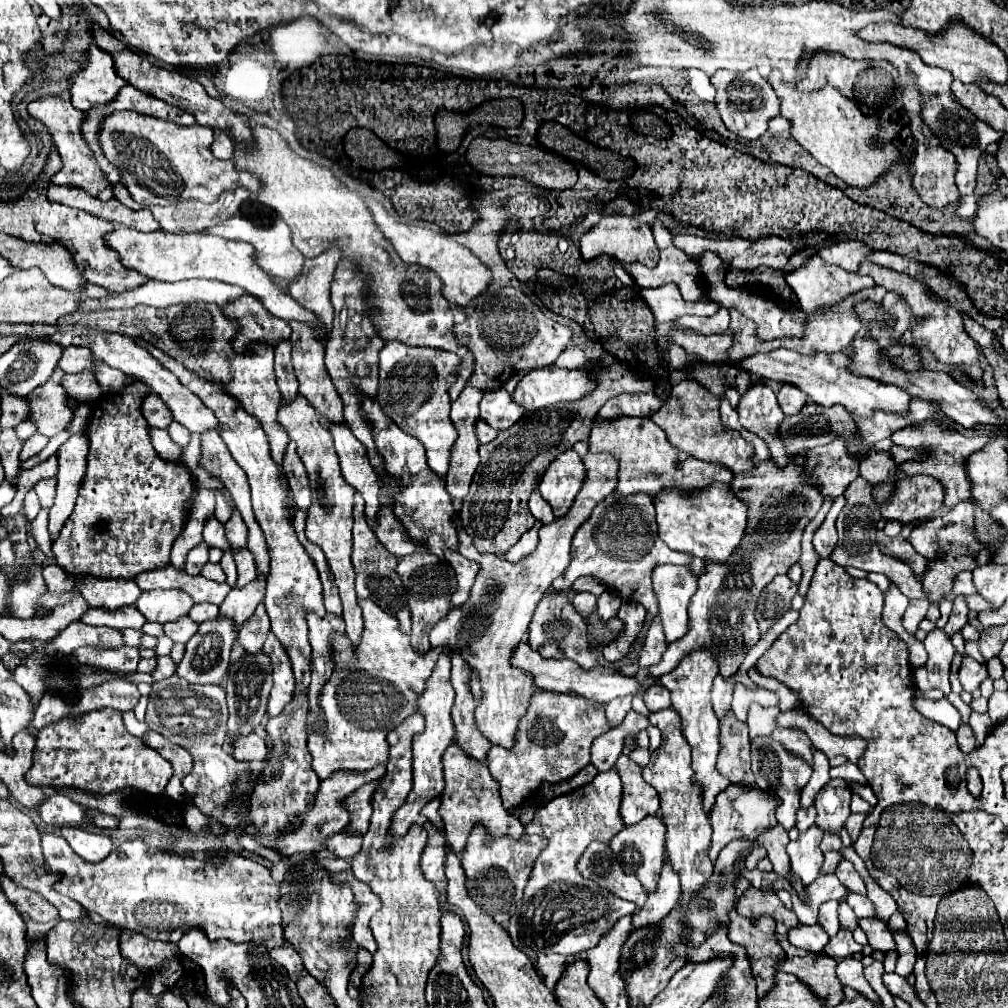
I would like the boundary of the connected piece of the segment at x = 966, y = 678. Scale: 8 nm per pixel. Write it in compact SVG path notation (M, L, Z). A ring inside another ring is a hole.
M963 658L961 668L959 668L959 680L963 684L963 690L967 692L975 692L979 690L981 682L987 678L987 668L985 664L973 660L973 658Z

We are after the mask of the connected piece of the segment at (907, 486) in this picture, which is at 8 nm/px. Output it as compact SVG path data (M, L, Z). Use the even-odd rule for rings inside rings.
M913 476L897 482L891 502L881 506L887 520L929 520L943 506L943 486L931 476Z

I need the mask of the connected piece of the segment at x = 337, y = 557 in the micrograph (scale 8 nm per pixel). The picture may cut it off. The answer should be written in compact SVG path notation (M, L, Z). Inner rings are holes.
M297 396L291 404L287 404L285 400L281 402L279 424L289 432L289 438L297 444L297 454L307 468L311 480L311 508L307 510L309 516L305 534L325 552L327 564L335 576L335 584L339 588L339 596L343 602L343 620L347 624L347 638L351 640L351 646L355 650L363 634L363 616L353 588L355 572L351 566L351 528L353 528L351 508L355 490L343 480L331 432L319 422L315 410L311 408L311 404L307 404L307 400L303 400L303 396Z

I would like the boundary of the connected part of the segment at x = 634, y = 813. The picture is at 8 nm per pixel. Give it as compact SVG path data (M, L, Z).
M621 754L617 764L617 774L623 782L623 794L621 794L621 808L619 814L623 818L623 824L635 824L647 816L657 814L659 810L659 796L655 788L651 788L641 778L641 768L629 760L629 756Z

